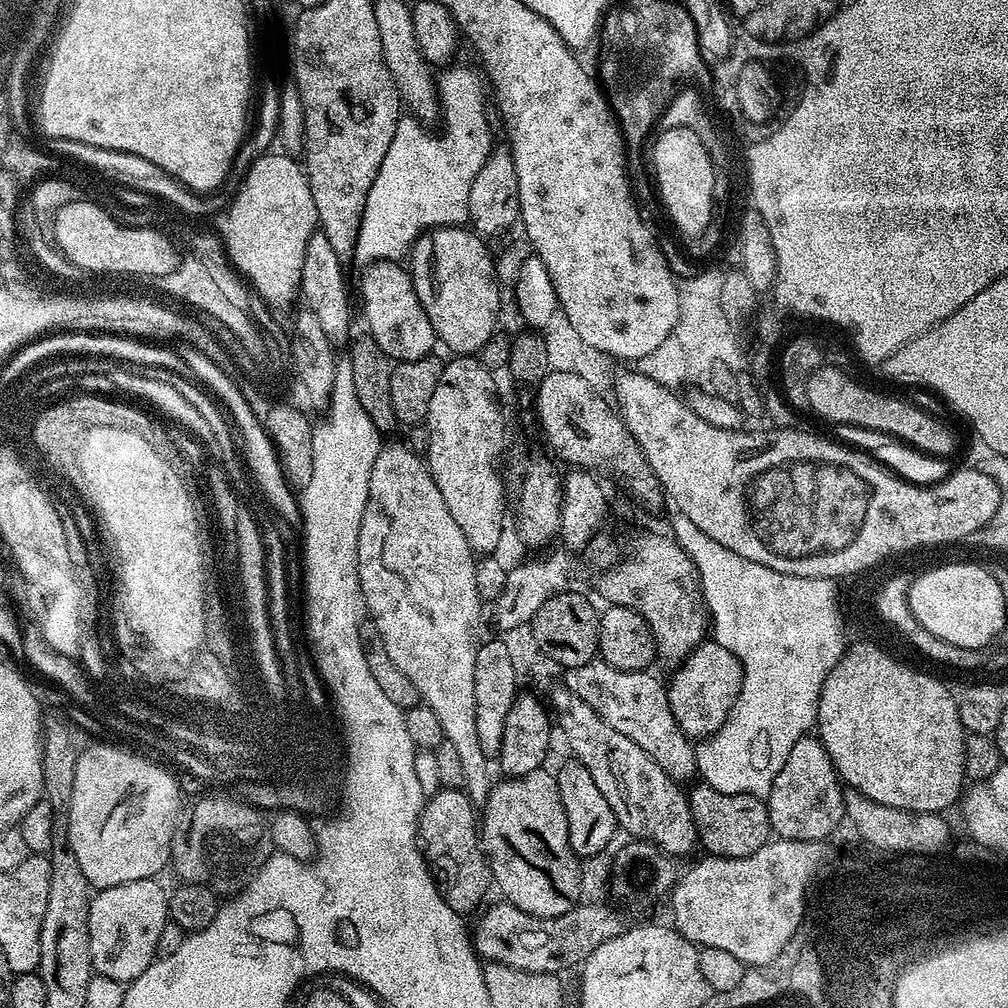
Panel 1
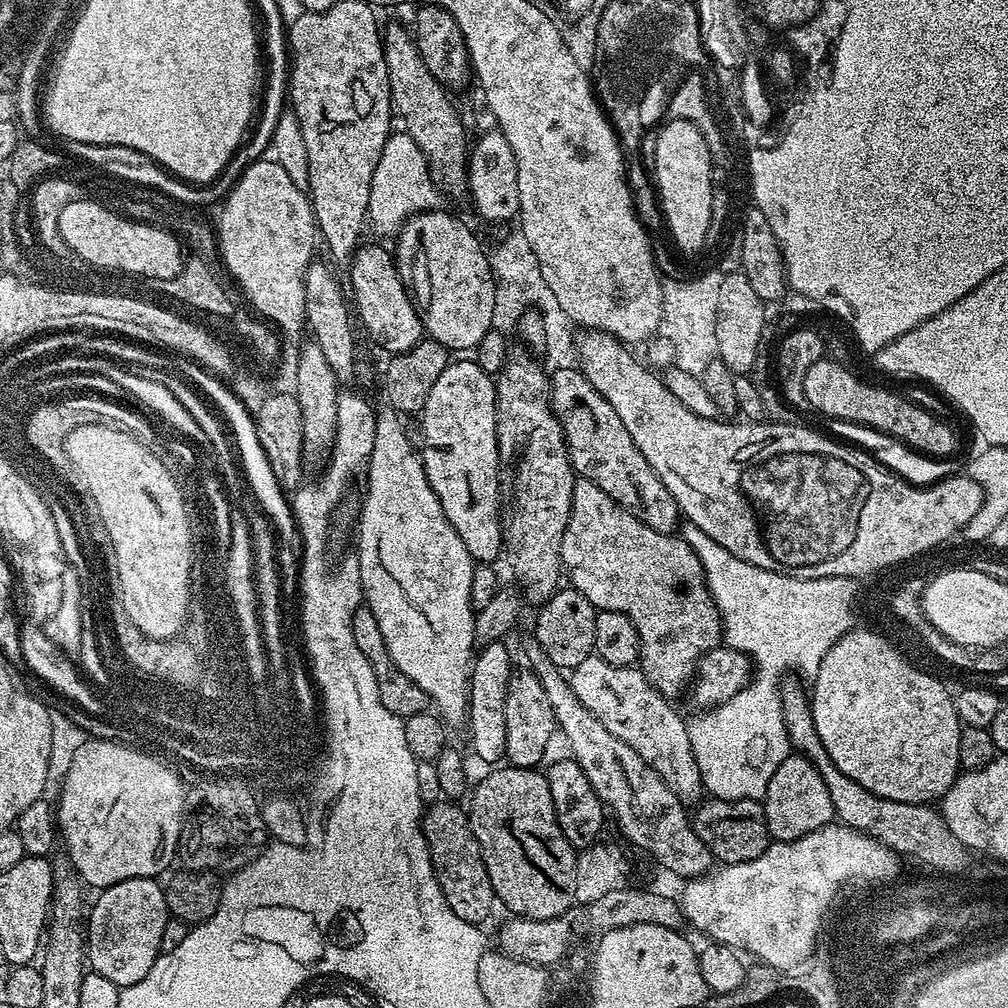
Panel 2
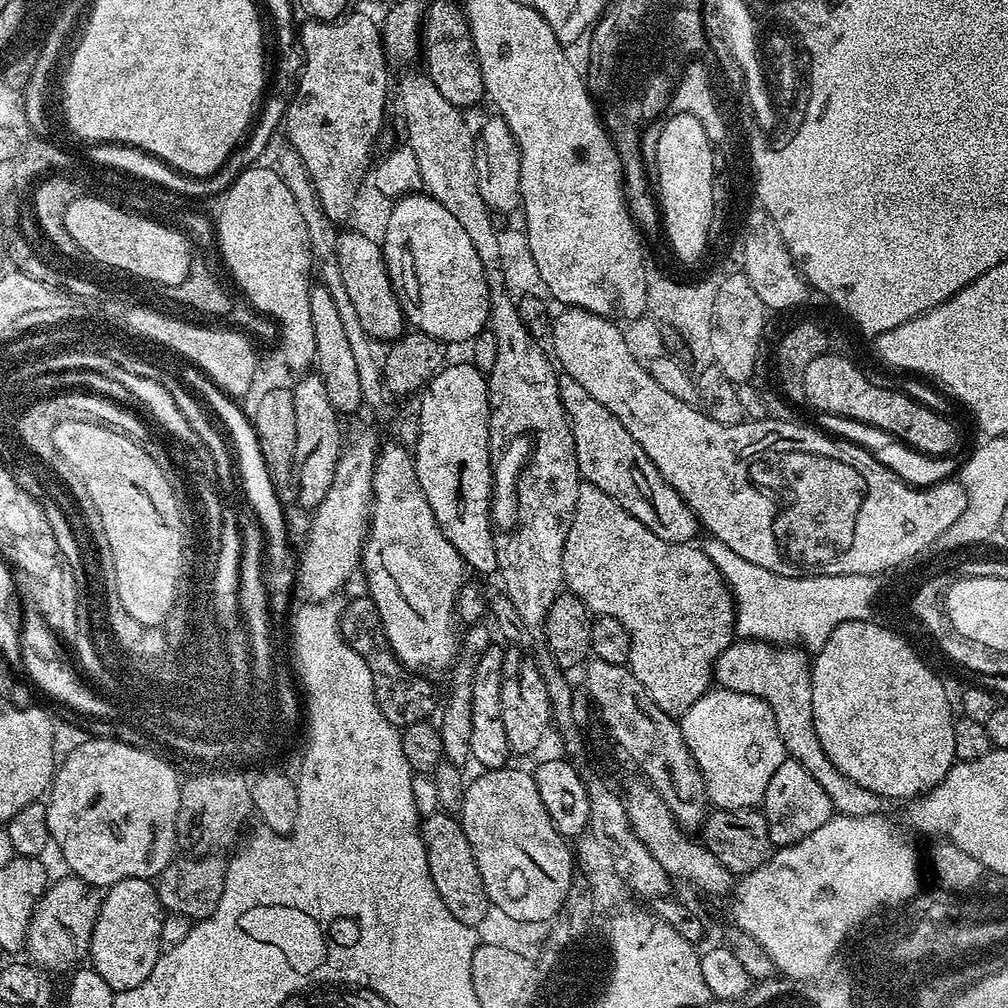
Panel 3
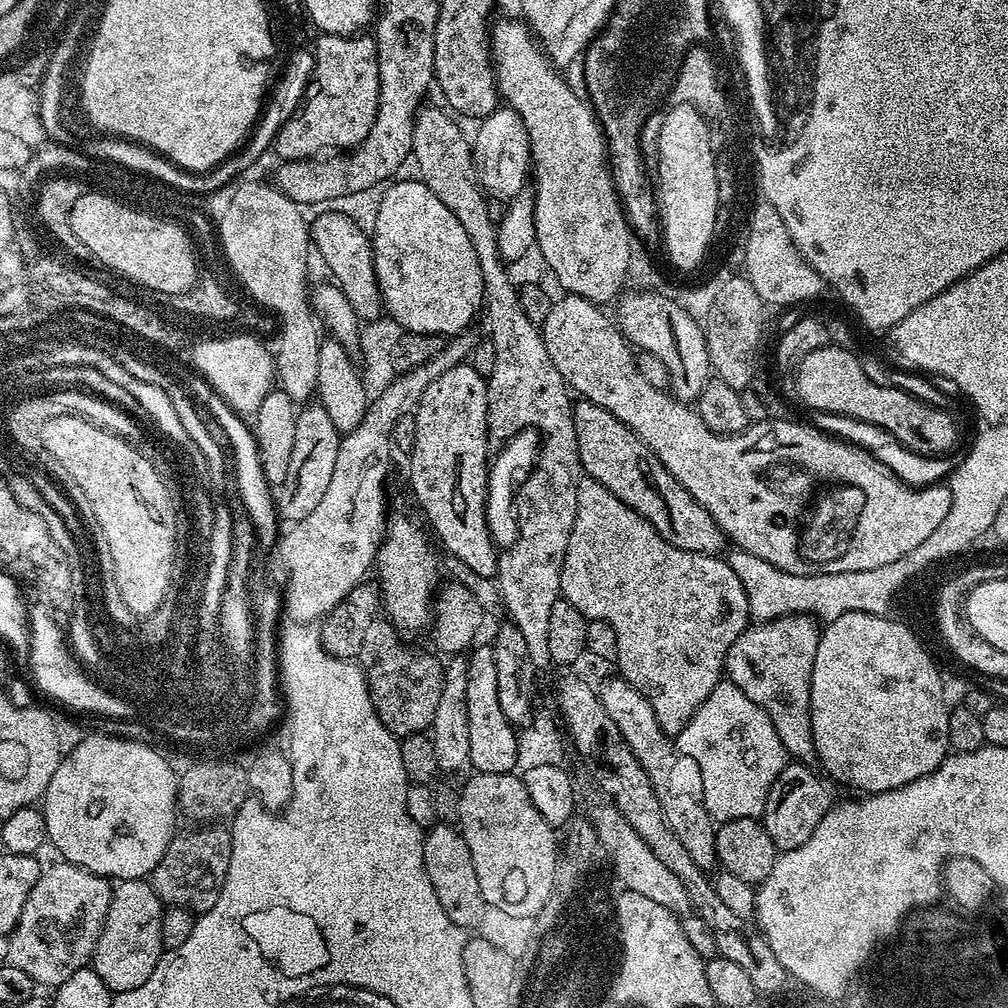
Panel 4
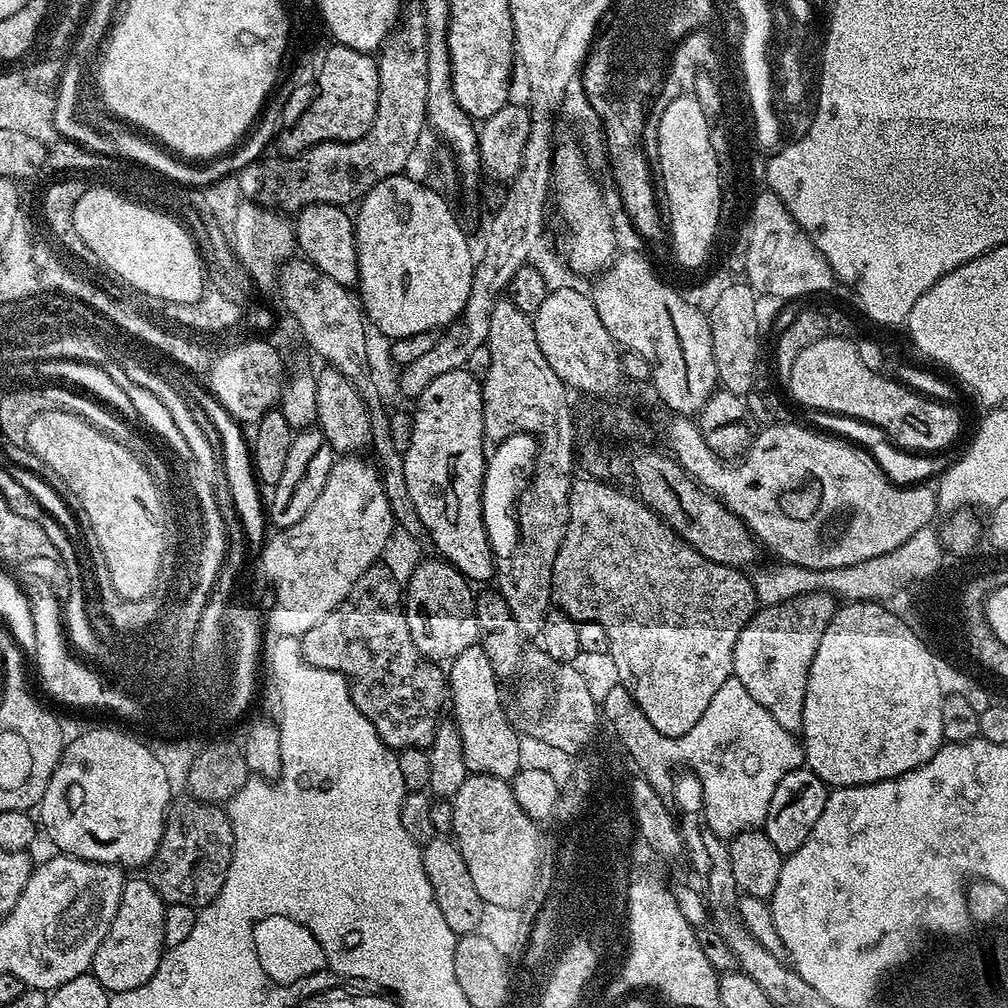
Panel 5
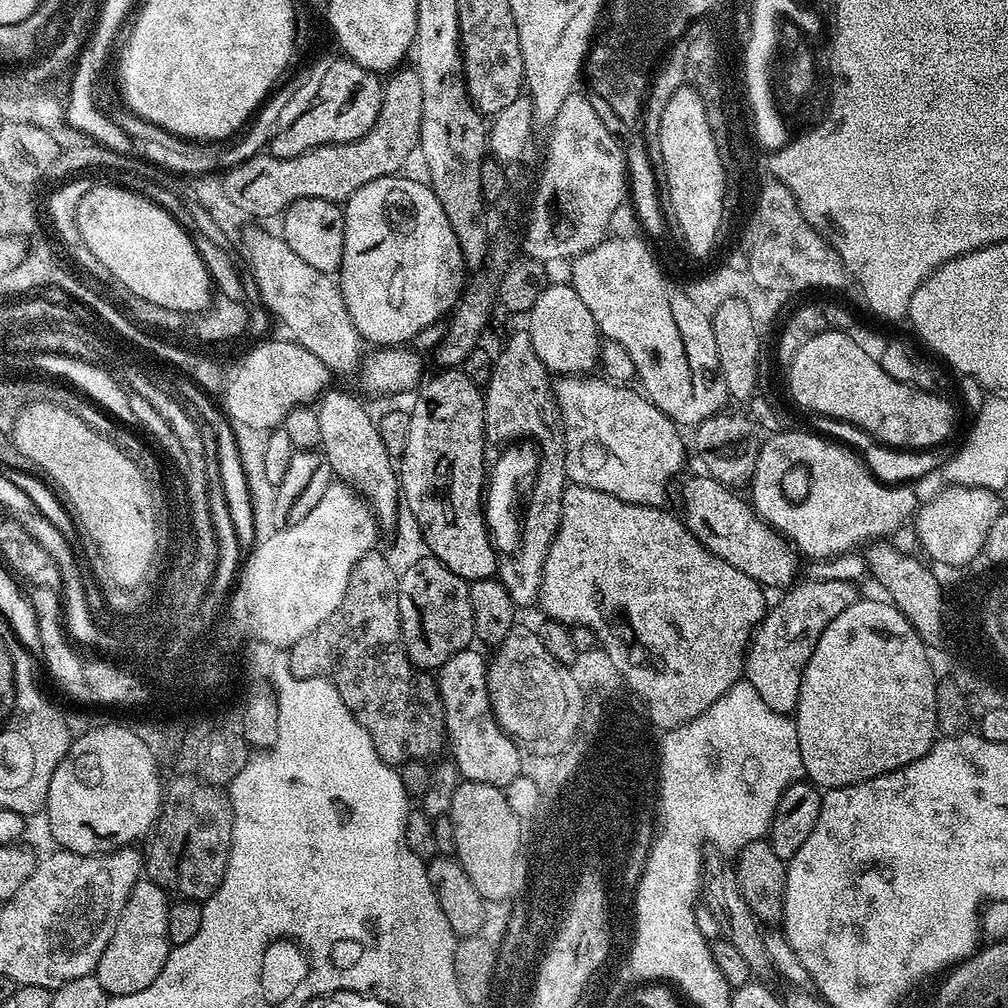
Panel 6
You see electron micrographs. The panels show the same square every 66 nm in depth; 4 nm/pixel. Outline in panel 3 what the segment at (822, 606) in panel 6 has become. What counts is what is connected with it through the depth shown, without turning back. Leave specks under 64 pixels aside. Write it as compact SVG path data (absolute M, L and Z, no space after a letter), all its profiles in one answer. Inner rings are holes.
M741 638L733 639L730 646L726 646L726 650L722 650L722 654L718 654L716 666L714 669L714 680L719 687L730 690L731 692L745 692L751 696L762 698L770 706L770 710L774 714L774 722L778 726L778 734L784 743L784 751L787 759L798 762L798 766L803 766L809 774L818 781L818 786L822 786L822 791L825 792L826 798L830 798L833 809L842 816L875 816L883 813L886 807L885 801L878 794L874 794L870 790L866 790L866 786L858 786L858 782L850 782L850 778L846 778L846 774L842 774L838 770L838 766L834 766L834 762L830 762L830 758L826 758L826 750L822 750L822 742L818 742L818 730L814 730L814 702L812 701L812 669L810 667L810 656L807 656L800 648L775 648L772 644L767 644L764 640L740 640Z

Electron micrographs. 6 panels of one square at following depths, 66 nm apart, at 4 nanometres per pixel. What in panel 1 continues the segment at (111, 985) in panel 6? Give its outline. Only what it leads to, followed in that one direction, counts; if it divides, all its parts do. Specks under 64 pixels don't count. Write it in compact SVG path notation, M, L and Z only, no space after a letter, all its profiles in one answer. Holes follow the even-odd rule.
M159 879L122 882L122 886L99 889L89 899L89 954L95 975L114 978L125 986L137 980L157 959L162 926L170 922L169 893Z

